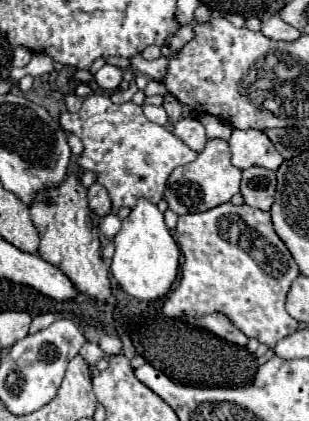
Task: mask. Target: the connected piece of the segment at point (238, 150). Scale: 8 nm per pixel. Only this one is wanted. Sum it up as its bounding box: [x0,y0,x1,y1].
[231,130,283,170]

